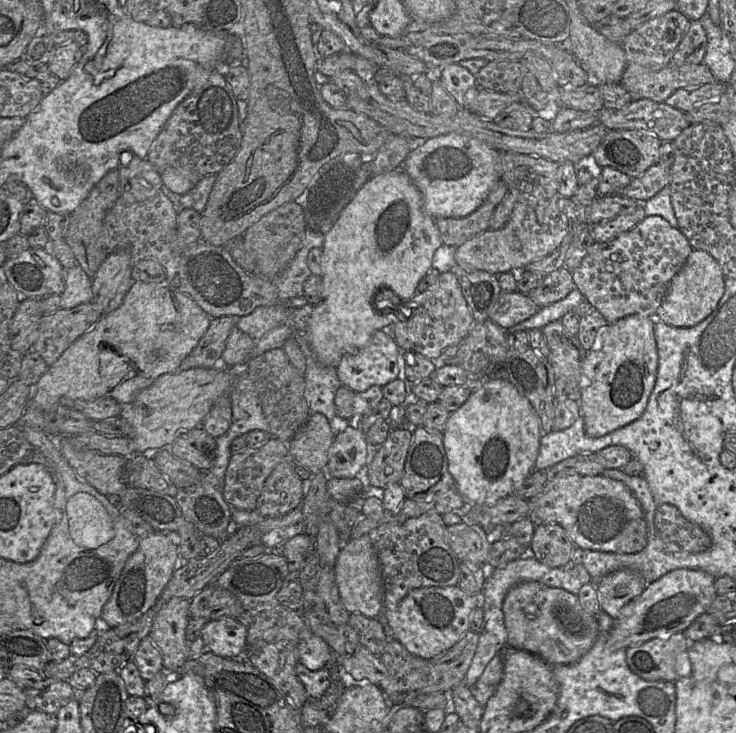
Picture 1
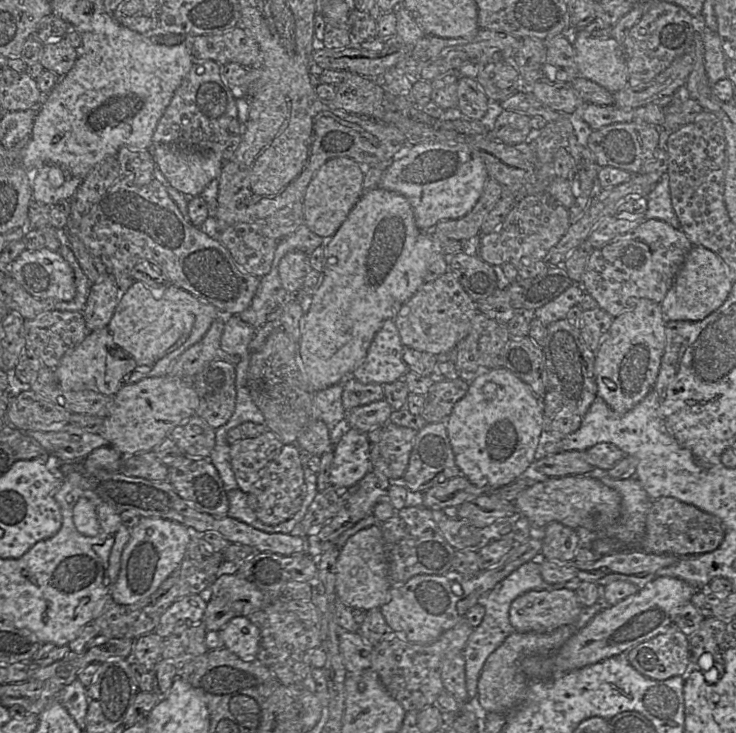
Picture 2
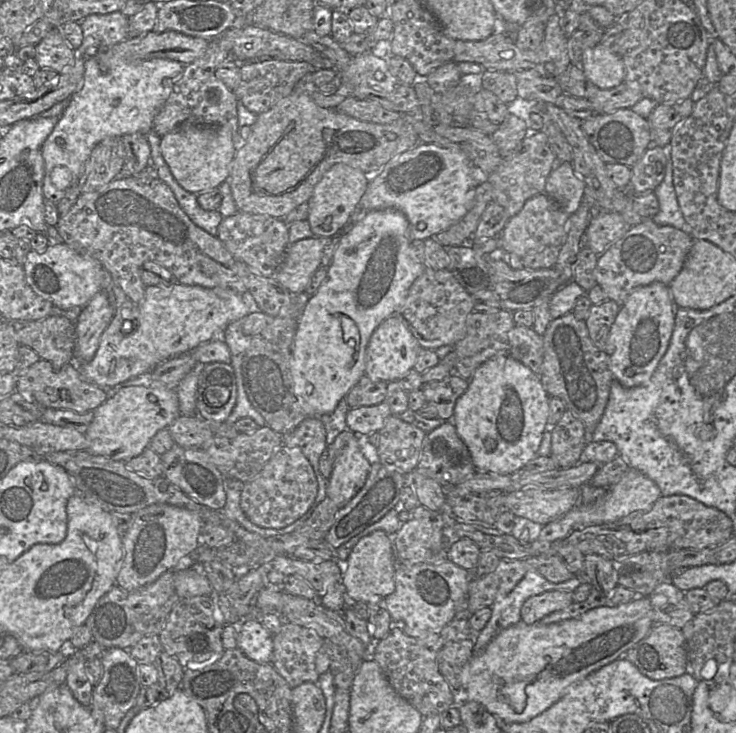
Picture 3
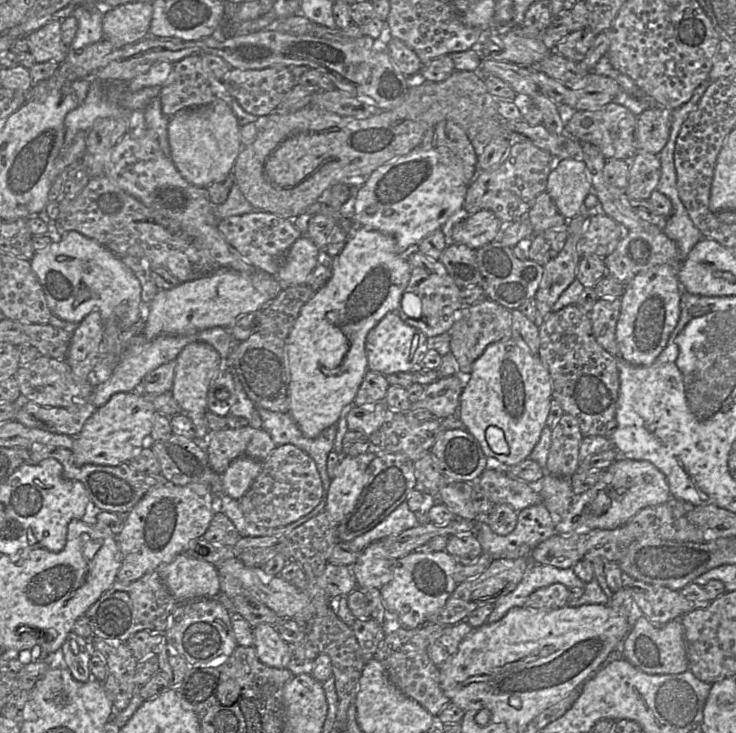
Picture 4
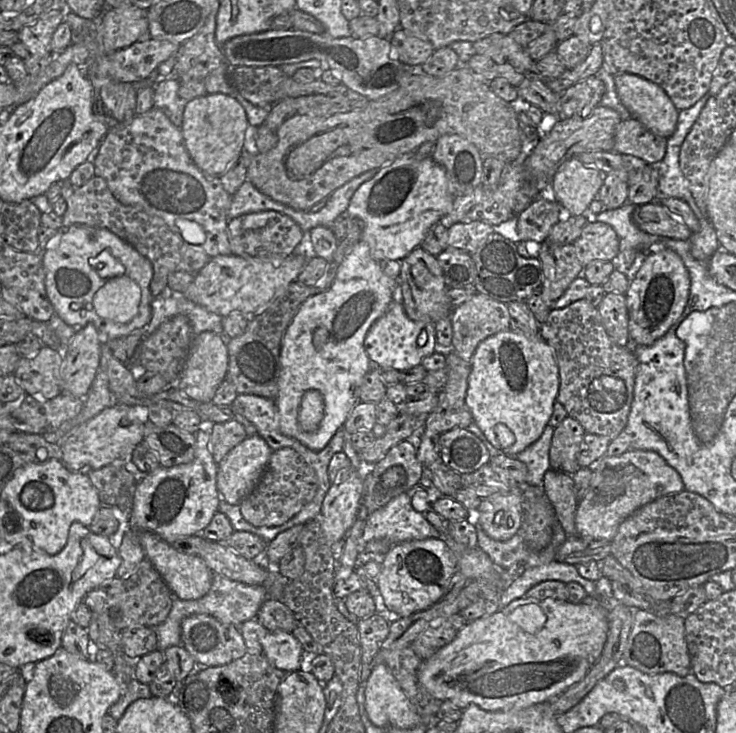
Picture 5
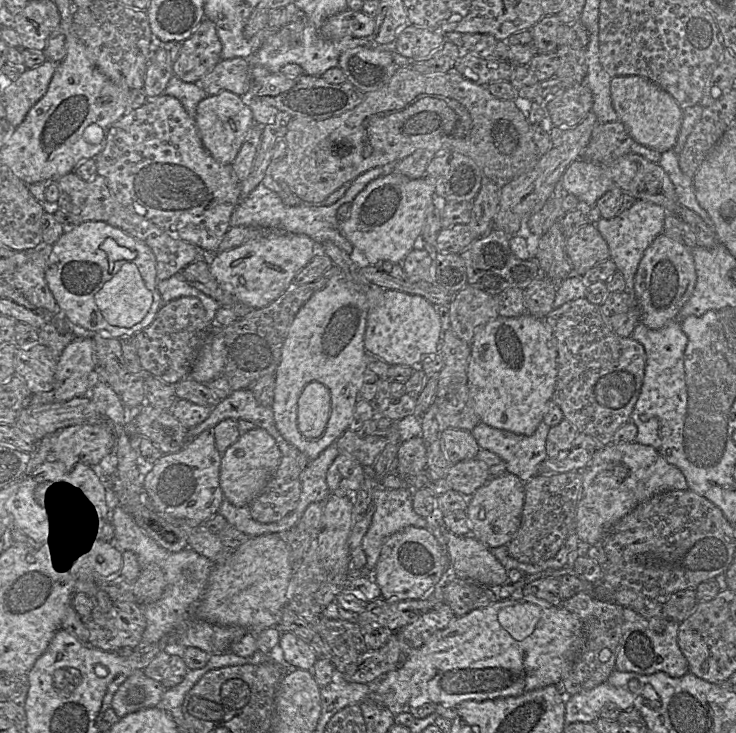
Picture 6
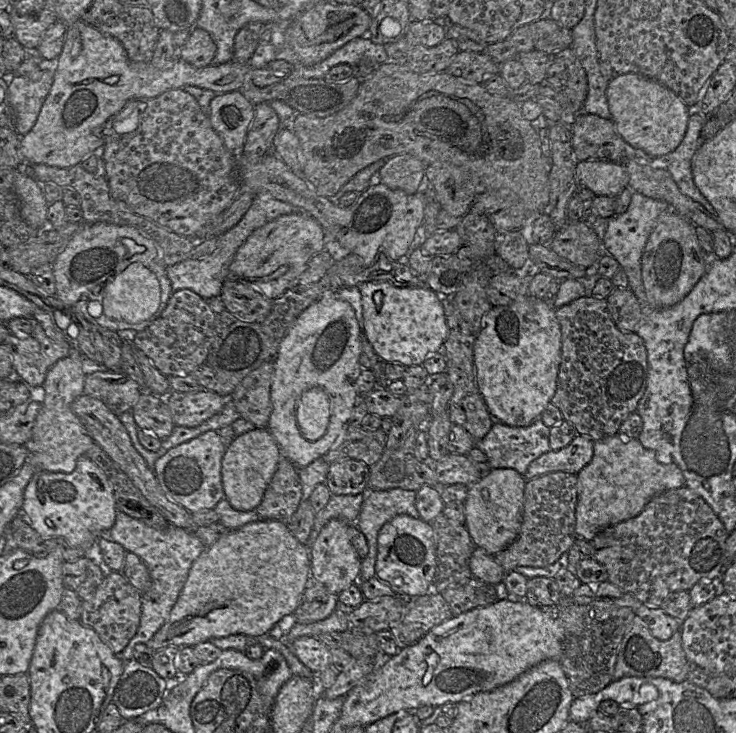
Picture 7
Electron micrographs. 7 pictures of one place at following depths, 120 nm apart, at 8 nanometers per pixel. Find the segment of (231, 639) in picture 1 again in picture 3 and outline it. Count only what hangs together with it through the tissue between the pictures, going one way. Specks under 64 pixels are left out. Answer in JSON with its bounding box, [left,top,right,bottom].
[232,619,273,663]

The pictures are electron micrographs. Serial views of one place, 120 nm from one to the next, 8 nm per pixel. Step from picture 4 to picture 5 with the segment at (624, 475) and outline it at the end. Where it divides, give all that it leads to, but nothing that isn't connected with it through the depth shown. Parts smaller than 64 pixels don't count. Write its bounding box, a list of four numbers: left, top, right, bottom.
[575,451,684,542]

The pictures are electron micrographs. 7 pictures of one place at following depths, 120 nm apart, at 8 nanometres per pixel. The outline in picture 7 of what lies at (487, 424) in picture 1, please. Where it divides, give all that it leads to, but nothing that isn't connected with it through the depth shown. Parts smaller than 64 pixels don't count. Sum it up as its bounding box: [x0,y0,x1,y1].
[474,295,562,427]

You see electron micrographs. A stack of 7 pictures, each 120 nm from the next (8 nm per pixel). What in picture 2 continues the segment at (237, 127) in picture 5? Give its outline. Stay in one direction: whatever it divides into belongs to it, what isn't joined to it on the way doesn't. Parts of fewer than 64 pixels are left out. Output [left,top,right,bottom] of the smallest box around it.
[151,144,224,198]

